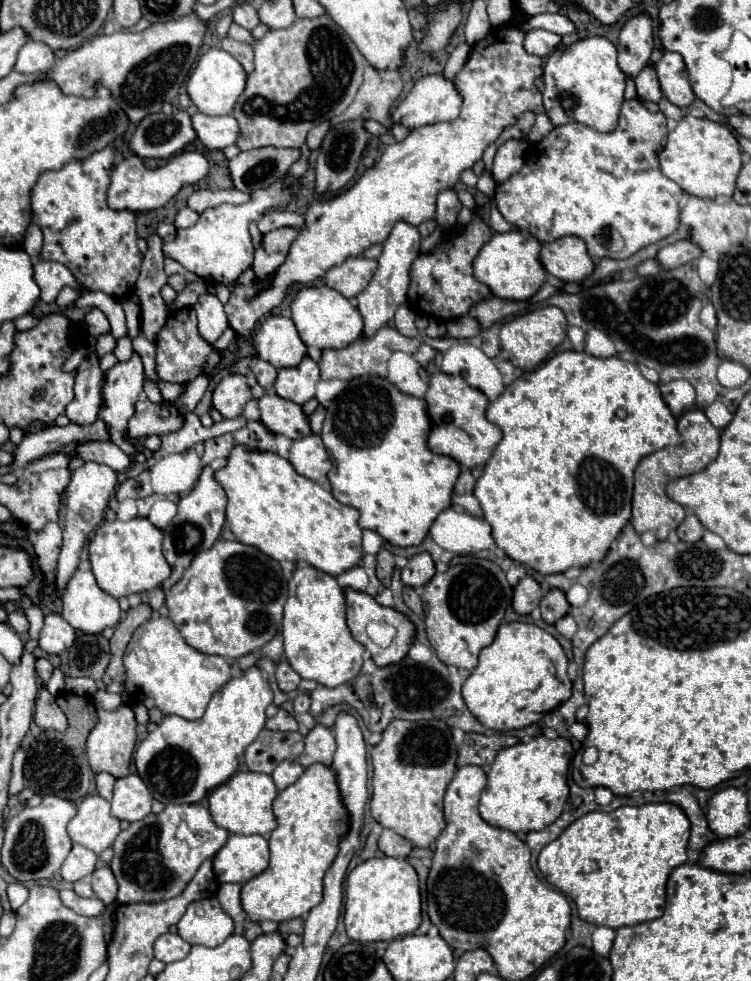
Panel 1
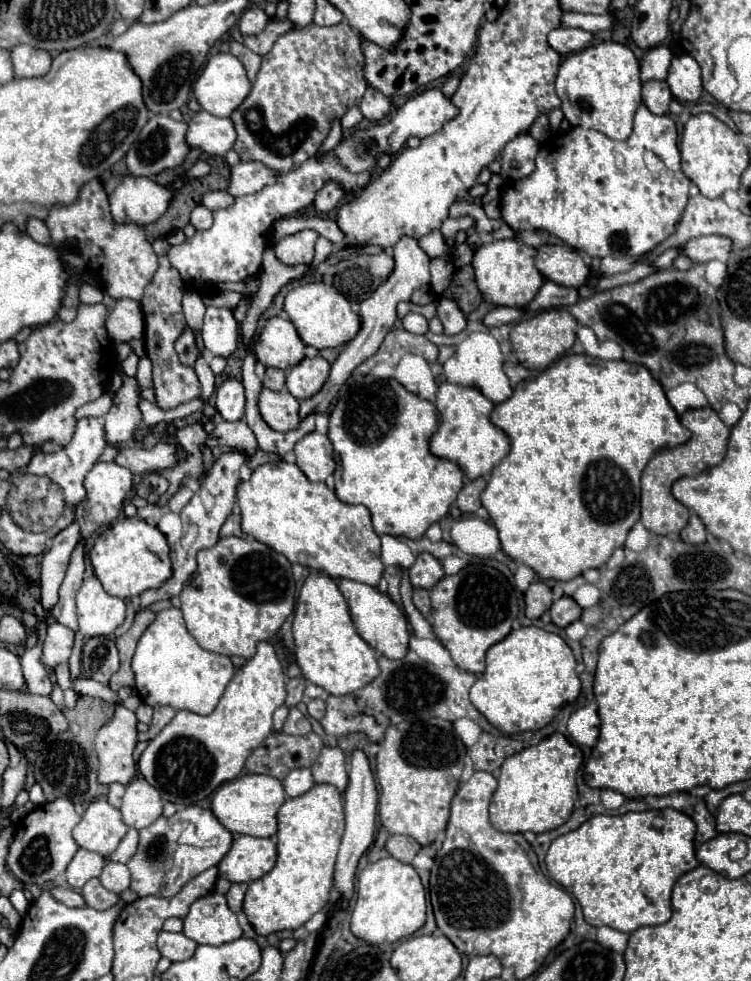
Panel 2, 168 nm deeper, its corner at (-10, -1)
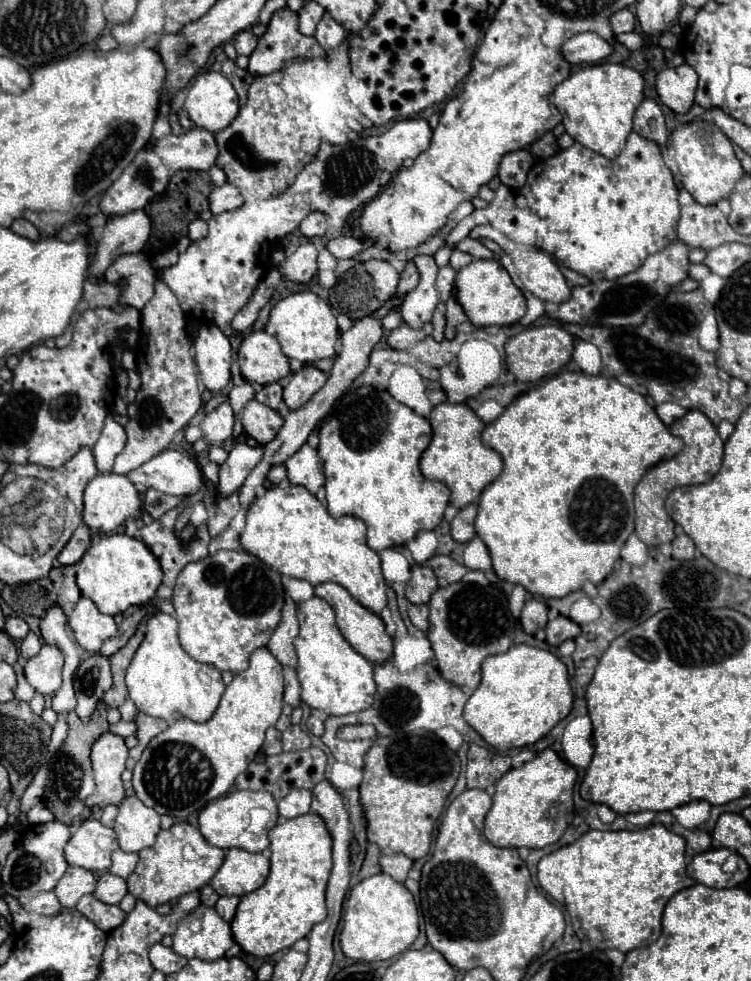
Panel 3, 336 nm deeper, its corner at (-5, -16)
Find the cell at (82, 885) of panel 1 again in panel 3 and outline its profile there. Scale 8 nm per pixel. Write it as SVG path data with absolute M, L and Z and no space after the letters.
M92 894L82 896L82 900L78 900L78 904L76 904L76 910L80 914L84 914L88 920L92 920L104 932L118 928L126 918L126 912L122 912L120 906L104 904L98 898L94 898Z

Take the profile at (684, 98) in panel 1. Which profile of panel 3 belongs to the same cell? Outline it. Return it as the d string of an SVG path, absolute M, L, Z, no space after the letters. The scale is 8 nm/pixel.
M688 66L664 68L656 74L656 92L660 100L676 114L686 114L694 104L698 74Z

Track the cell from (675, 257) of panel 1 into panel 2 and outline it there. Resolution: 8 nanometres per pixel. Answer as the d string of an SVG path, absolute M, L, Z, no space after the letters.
M707 235L707 237L697 237L685 243L679 249L679 255L689 257L693 263L707 263L711 259L727 261L729 251L731 251L731 241L727 241L727 237Z

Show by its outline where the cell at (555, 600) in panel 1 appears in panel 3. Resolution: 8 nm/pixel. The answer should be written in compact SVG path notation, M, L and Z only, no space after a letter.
M558 616L554 620L550 620L546 624L546 642L550 646L558 646L564 640L572 640L580 634L580 626L574 624L570 618L566 616Z

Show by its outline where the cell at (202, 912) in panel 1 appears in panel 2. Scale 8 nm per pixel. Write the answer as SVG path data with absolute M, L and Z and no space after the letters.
M211 893L191 905L189 915L183 919L183 933L199 945L223 945L223 943L231 943L231 941L239 939L241 927L237 923L237 915L229 909L225 895Z

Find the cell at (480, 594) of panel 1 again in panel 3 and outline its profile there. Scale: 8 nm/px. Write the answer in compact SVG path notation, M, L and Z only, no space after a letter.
M456 582L438 588L430 600L428 640L436 652L438 672L444 680L476 688L480 684L480 664L490 654L506 652L512 644L514 618L508 610L506 594L496 586L476 586Z

